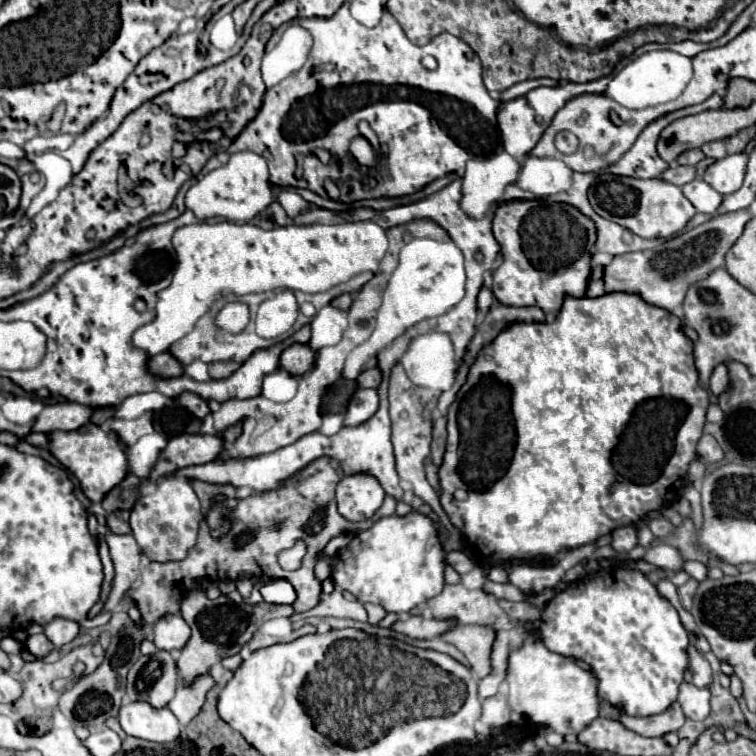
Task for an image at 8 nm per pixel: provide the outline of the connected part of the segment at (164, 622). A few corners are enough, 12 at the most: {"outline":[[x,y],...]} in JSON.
{"outline":[[167,614],[153,626],[159,650],[187,644],[191,630],[179,614]]}

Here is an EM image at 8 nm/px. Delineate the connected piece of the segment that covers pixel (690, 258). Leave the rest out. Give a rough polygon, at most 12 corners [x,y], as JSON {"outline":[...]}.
{"outline":[[749,210],[615,256],[605,292],[673,310],[723,266]]}

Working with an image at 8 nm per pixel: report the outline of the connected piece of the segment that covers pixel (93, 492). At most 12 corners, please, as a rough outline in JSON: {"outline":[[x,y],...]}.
{"outline":[[87,422],[49,450],[93,502],[129,468],[117,432]]}

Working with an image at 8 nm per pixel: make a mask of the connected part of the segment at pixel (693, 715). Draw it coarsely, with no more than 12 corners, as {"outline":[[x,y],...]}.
{"outline":[[683,682],[677,702],[687,718],[703,722],[711,712],[709,688]]}

